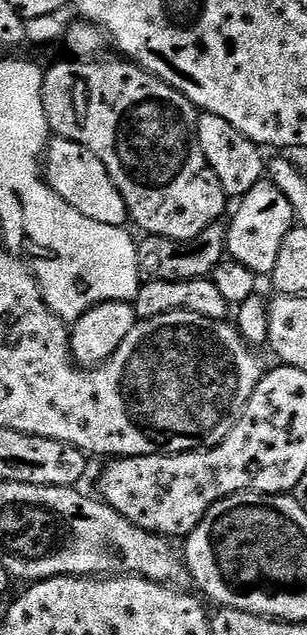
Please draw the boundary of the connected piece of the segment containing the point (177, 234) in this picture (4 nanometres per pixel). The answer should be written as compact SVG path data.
M66 60L70 61L58 61L51 69L47 68L42 79L42 102L44 103L46 118L50 124L51 134L54 137L63 137L64 139L75 141L84 147L88 147L88 151L92 151L92 155L96 155L96 159L100 159L100 163L104 163L104 167L108 171L112 183L116 183L116 189L120 191L120 195L124 195L124 203L130 212L129 220L131 222L135 221L143 229L141 231L143 234L151 237L167 237L173 241L196 239L196 235L200 235L200 231L204 231L204 227L219 224L227 216L226 204L228 204L228 198L224 187L220 187L220 179L216 179L216 171L212 171L212 167L208 163L208 159L204 159L204 151L200 147L200 139L198 138L200 110L183 93L176 91L168 83L164 83L159 79L159 77L154 77L139 65L135 65L129 60Z

